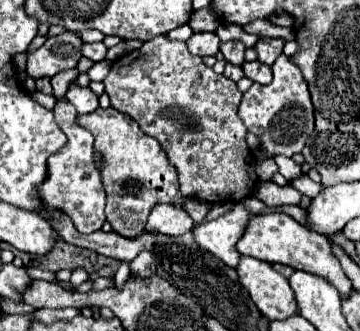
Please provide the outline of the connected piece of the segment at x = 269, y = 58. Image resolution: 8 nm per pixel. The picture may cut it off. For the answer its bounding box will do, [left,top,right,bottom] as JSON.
[256,37,284,65]

